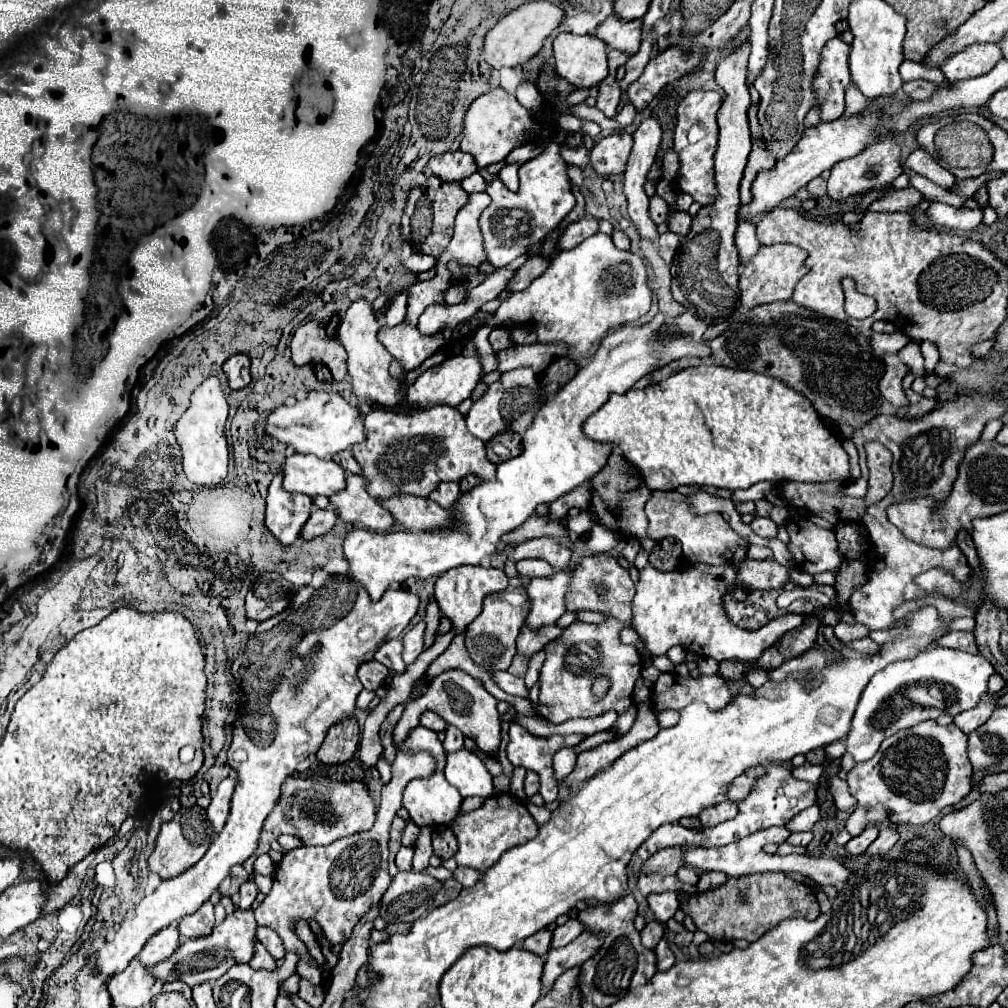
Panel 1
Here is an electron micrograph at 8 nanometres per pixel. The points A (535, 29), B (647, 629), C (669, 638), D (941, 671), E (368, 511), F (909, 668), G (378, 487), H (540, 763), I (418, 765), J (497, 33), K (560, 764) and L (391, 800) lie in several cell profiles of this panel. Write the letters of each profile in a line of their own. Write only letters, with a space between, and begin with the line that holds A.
A J
B C
D F
E
G
H
I L
K

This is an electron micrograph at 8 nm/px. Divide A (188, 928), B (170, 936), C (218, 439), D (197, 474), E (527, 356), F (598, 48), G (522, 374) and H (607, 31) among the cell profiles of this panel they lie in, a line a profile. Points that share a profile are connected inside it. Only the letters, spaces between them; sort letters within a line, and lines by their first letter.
A
B
C D
E
F
G
H

